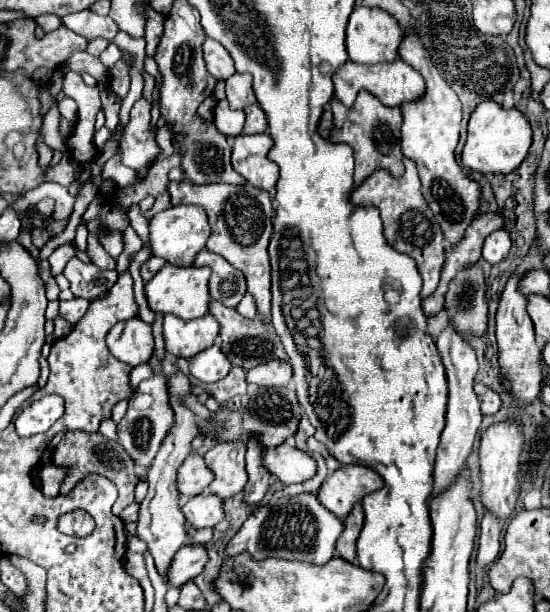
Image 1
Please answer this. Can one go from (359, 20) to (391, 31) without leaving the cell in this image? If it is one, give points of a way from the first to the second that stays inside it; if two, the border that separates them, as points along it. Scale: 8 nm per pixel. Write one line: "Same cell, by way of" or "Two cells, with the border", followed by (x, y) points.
Same cell, by way of (388, 39)

